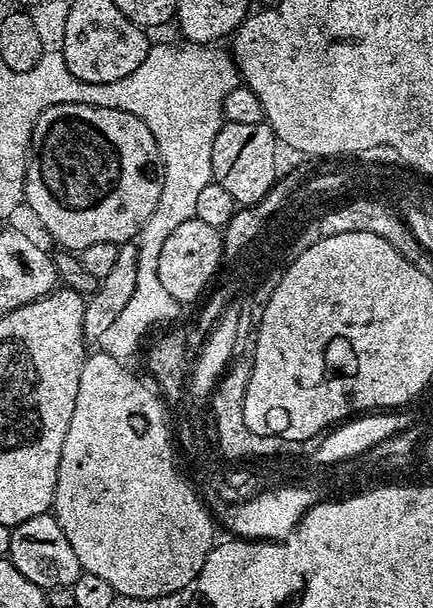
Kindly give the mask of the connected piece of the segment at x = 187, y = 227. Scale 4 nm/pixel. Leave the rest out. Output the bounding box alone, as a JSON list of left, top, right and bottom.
[157,216,223,303]

